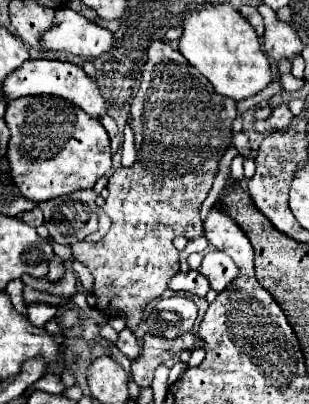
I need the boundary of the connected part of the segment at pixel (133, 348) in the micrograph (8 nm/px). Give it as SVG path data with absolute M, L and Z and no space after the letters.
M124 328L124 330L120 332L116 346L118 346L118 350L120 350L128 360L136 360L136 358L140 356L138 340L136 340L136 336L134 336L128 328Z

